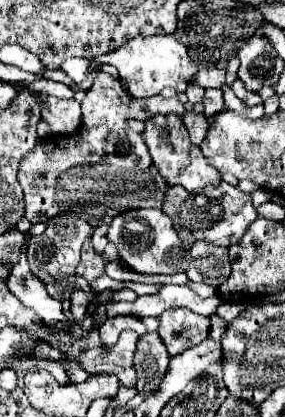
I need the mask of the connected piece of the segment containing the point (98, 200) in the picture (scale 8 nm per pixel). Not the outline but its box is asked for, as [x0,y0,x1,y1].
[17,71,185,223]

